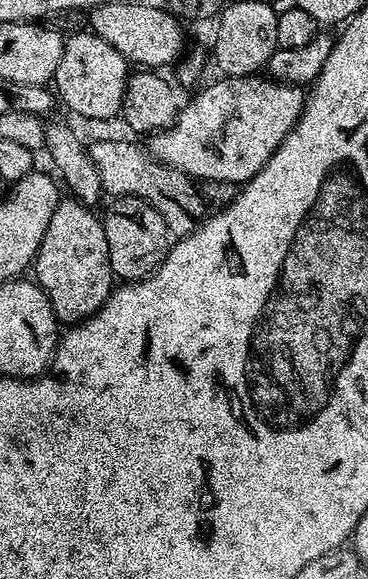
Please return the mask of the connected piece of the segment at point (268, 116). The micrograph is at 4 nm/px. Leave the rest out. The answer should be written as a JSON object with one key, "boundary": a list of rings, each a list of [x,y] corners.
{"boundary":[[[261,74],[225,76],[220,79],[207,85],[186,108],[184,105],[178,111],[177,121],[172,128],[152,133],[148,137],[147,151],[156,158],[158,164],[171,166],[198,181],[219,179],[221,182],[233,182],[241,186],[256,172],[263,170],[283,138],[287,138],[289,131],[296,126],[305,105],[306,93],[296,84],[281,84]]]}

